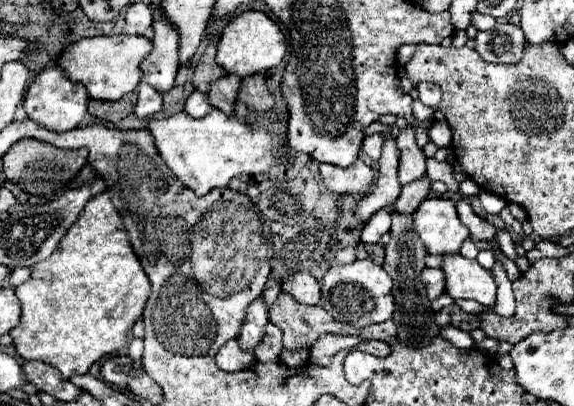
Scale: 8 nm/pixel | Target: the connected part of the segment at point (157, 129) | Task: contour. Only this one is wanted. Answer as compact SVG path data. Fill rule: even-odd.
M212 110L198 120L178 112L164 120L150 120L146 128L168 170L186 188L194 190L196 196L204 196L214 188L224 188L228 180L238 174L262 174L276 164L272 138L266 130L242 124L236 116L226 116L220 110Z

